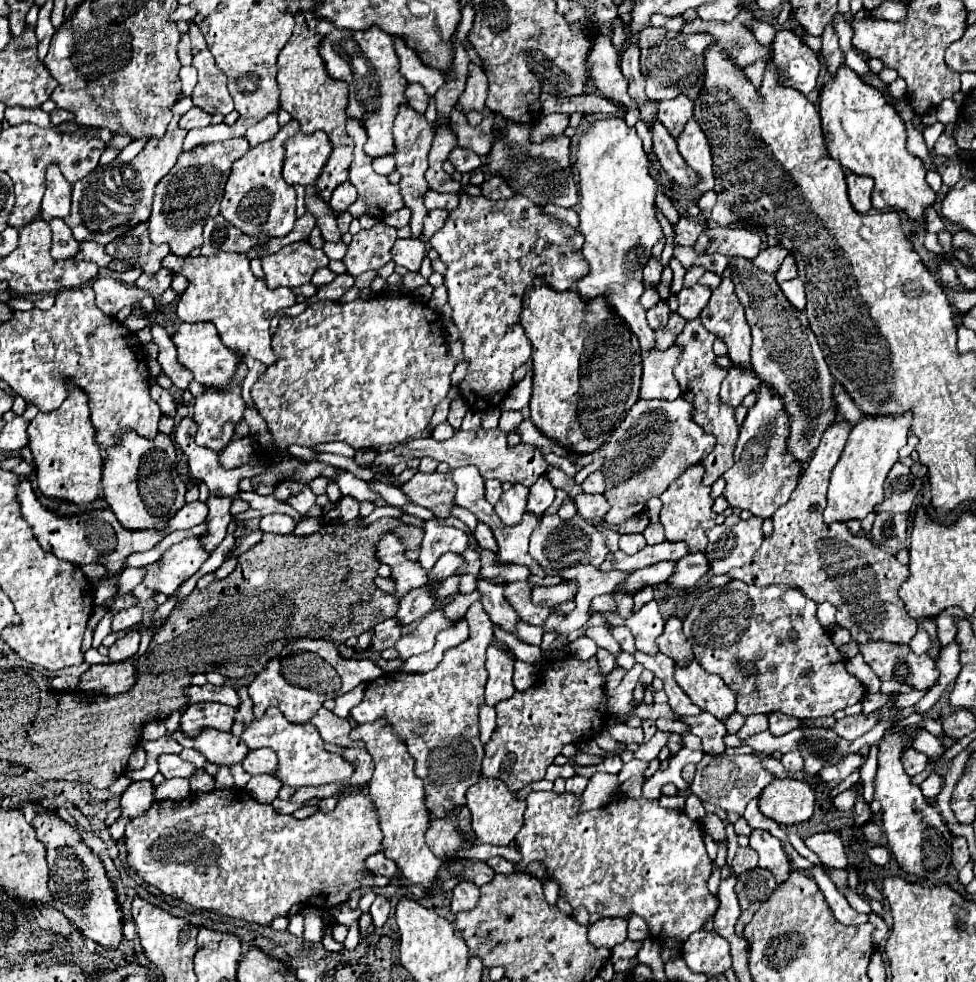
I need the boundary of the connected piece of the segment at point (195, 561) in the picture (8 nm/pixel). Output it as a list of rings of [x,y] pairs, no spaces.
[[[186,538],[180,544],[166,550],[156,564],[146,566],[148,574],[144,578],[144,584],[154,592],[172,596],[182,582],[186,582],[198,572],[206,558],[208,552],[200,546],[200,540]]]

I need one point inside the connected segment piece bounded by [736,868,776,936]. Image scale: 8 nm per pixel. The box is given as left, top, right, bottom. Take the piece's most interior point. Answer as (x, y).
(755, 886)

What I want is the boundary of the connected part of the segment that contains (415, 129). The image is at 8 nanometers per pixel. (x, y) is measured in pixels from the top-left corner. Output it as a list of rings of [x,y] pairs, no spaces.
[[[402,106],[396,116],[392,132],[394,132],[394,140],[396,140],[396,154],[394,154],[396,170],[402,174],[400,192],[402,192],[406,208],[410,208],[410,212],[412,212],[412,218],[410,218],[412,238],[420,238],[422,222],[424,222],[424,216],[428,214],[428,210],[424,208],[424,202],[422,202],[422,194],[428,192],[428,182],[424,178],[424,172],[428,168],[428,152],[430,152],[432,138],[434,138],[434,126],[430,126],[426,122],[426,118],[422,114],[418,114],[416,110],[412,110],[410,106]]]

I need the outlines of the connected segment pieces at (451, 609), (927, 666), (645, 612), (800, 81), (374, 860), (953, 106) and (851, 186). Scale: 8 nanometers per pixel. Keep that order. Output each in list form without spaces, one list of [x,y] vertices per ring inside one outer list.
[[[474,590],[472,594],[468,594],[468,596],[458,594],[458,596],[456,596],[450,604],[446,604],[446,608],[444,608],[444,612],[446,612],[446,620],[460,620],[460,618],[464,618],[468,606],[479,599],[480,594],[477,590]]]
[[[868,642],[860,644],[860,652],[880,680],[898,680],[916,690],[930,690],[940,676],[928,654],[916,656],[902,644]]]
[[[652,600],[646,606],[642,606],[636,614],[632,614],[630,618],[618,618],[613,612],[605,612],[605,617],[613,626],[626,626],[632,630],[634,638],[636,638],[636,648],[648,656],[658,654],[658,646],[656,646],[656,638],[662,634],[664,628],[664,620],[658,612],[658,604]]]
[[[778,30],[772,44],[772,62],[780,74],[778,84],[796,88],[804,96],[814,90],[822,66],[816,54],[794,32]]]
[[[378,852],[378,854],[370,856],[370,858],[366,860],[366,864],[368,864],[368,868],[370,868],[376,876],[394,878],[394,874],[398,872],[398,866],[396,866],[392,860],[388,860],[382,852]]]
[[[950,98],[950,100],[944,100],[938,108],[936,108],[936,116],[938,116],[938,122],[942,124],[952,124],[958,116],[958,104]]]
[[[846,170],[846,184],[848,184],[848,196],[854,210],[858,210],[860,214],[868,212],[872,208],[870,194],[874,188],[874,180],[870,180],[868,176],[854,176],[850,170]]]

